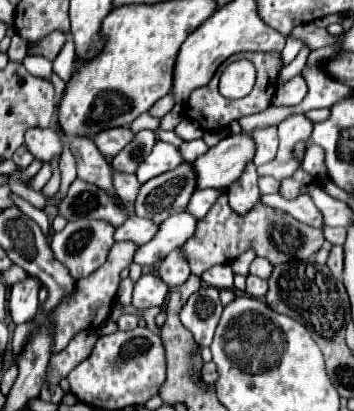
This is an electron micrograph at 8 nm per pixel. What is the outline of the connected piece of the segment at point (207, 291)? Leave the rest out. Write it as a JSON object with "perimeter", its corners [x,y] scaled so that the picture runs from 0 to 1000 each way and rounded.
{"perimeter":[[[571,693],[565,708],[537,718],[525,747],[514,752],[508,781],[548,815],[565,844],[593,844],[621,766],[627,766],[621,708],[610,698]]]}

